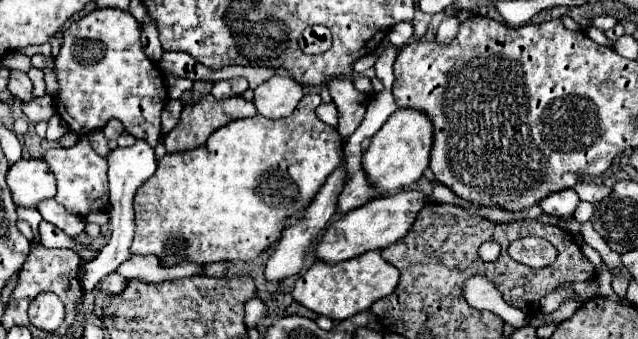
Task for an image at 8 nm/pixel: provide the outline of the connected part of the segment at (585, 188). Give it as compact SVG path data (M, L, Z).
M580 180L580 182L574 186L574 190L578 192L580 200L586 200L586 202L590 202L590 204L602 202L602 200L604 200L606 196L610 196L610 192L612 192L612 188L608 188L608 186L604 186L604 184L594 184L594 182L586 182L586 180Z

